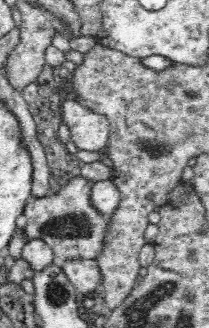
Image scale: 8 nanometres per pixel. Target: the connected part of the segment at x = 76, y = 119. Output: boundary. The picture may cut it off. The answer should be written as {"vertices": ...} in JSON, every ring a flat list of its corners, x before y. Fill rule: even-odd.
{"vertices":[[65,100,62,104,62,119,69,126,70,137,78,149,99,151,108,145,110,125,105,116,75,101]]}

